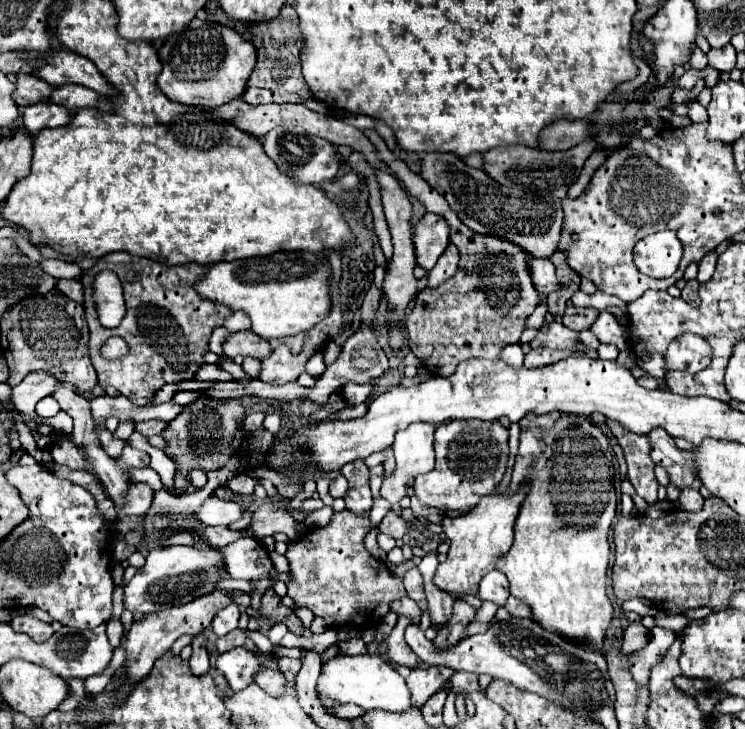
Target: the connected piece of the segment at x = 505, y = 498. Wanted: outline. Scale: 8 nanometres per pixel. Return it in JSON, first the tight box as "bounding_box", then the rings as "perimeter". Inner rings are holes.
{"bounding_box":[434,489,528,597],"perimeter":[[[520,489],[518,493],[492,493],[480,499],[480,503],[462,517],[444,517],[442,531],[450,539],[450,551],[444,563],[438,565],[434,573],[434,585],[452,597],[460,595],[476,595],[480,579],[496,567],[496,561],[508,553],[514,537],[514,521],[518,515],[518,507],[526,497],[528,489]]]}

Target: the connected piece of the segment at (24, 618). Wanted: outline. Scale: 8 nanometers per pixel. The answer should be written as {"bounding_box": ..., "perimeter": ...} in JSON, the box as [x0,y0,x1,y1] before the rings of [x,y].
{"bounding_box":[10,615,54,643],"perimeter":[[[18,615],[10,621],[12,629],[14,631],[22,631],[26,635],[30,635],[36,643],[42,643],[46,641],[54,631],[52,631],[52,625],[50,623],[44,623],[32,615]]]}

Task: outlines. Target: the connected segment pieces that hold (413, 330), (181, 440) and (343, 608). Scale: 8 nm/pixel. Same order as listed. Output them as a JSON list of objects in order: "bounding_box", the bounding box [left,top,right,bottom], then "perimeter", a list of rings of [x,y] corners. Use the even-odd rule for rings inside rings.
[{"bounding_box":[364,131,540,377],"perimeter":[[[364,131],[364,135],[368,141],[372,141],[378,159],[390,167],[390,171],[404,183],[408,193],[420,199],[426,211],[446,217],[446,223],[450,225],[450,241],[460,251],[456,275],[438,287],[424,287],[416,297],[416,305],[406,319],[408,345],[412,353],[432,375],[442,377],[450,377],[458,363],[472,357],[498,359],[504,345],[520,341],[526,319],[540,303],[528,271],[530,255],[510,241],[478,235],[466,229],[450,205],[446,205],[446,199],[426,185],[422,177],[412,173],[404,161],[396,159],[394,153],[382,145],[382,139],[376,131]]]},{"bounding_box":[162,399,244,475],"perimeter":[[[200,399],[192,405],[186,405],[184,411],[170,421],[170,425],[166,427],[166,431],[162,433],[162,437],[166,439],[168,447],[166,453],[174,457],[174,461],[180,465],[180,471],[188,475],[188,469],[192,467],[202,467],[206,471],[214,471],[226,465],[226,461],[230,459],[230,441],[234,435],[232,429],[232,421],[242,421],[244,417],[244,407],[240,403],[240,399],[232,399],[232,401],[218,401],[218,399]]]},{"bounding_box":[286,509,406,629],"perimeter":[[[344,509],[342,513],[334,515],[326,527],[310,529],[300,541],[288,545],[286,557],[290,561],[290,577],[292,577],[288,585],[288,595],[296,601],[296,605],[304,605],[312,609],[314,615],[322,617],[328,625],[334,627],[356,627],[362,623],[362,629],[374,629],[380,623],[380,619],[390,611],[390,603],[394,599],[406,597],[402,579],[390,575],[388,567],[376,561],[364,549],[364,537],[368,529],[370,529],[368,513],[352,513]],[[310,575],[316,577],[312,583],[310,583]]]}]

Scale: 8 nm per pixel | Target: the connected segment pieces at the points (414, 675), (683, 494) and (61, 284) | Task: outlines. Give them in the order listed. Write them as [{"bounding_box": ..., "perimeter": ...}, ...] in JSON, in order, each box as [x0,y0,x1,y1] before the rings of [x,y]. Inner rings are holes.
[{"bounding_box":[406,665,454,709],"perimeter":[[[418,665],[412,669],[412,673],[406,677],[406,685],[410,689],[414,707],[422,709],[422,705],[434,693],[438,693],[454,673],[454,669],[446,669],[444,665]]]},{"bounding_box":[678,489,704,511],"perimeter":[[[682,489],[680,491],[680,499],[678,499],[678,507],[682,511],[698,511],[704,505],[704,497],[700,495],[700,491],[696,489]]]},{"bounding_box":[58,279,84,303],"perimeter":[[[60,279],[58,281],[58,289],[70,297],[72,301],[78,301],[78,303],[84,303],[84,293],[82,293],[82,283],[76,281],[76,279]]]}]

